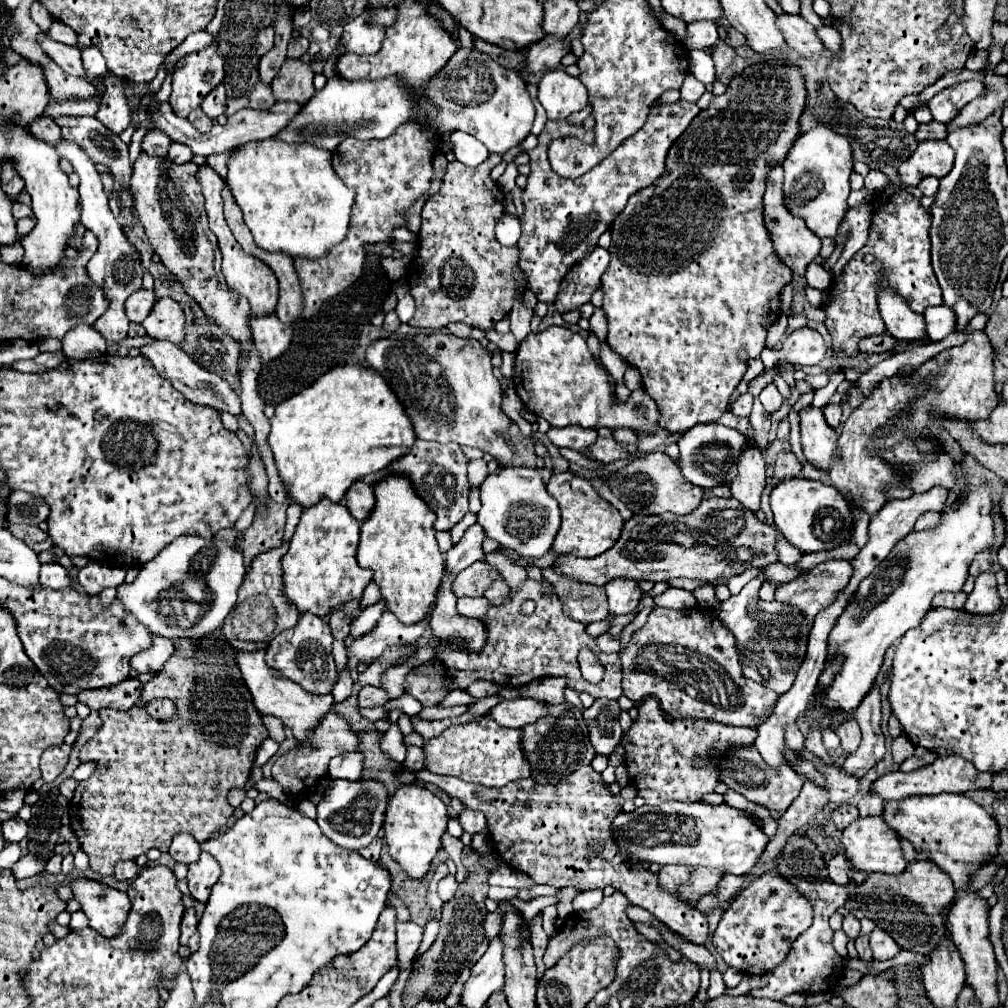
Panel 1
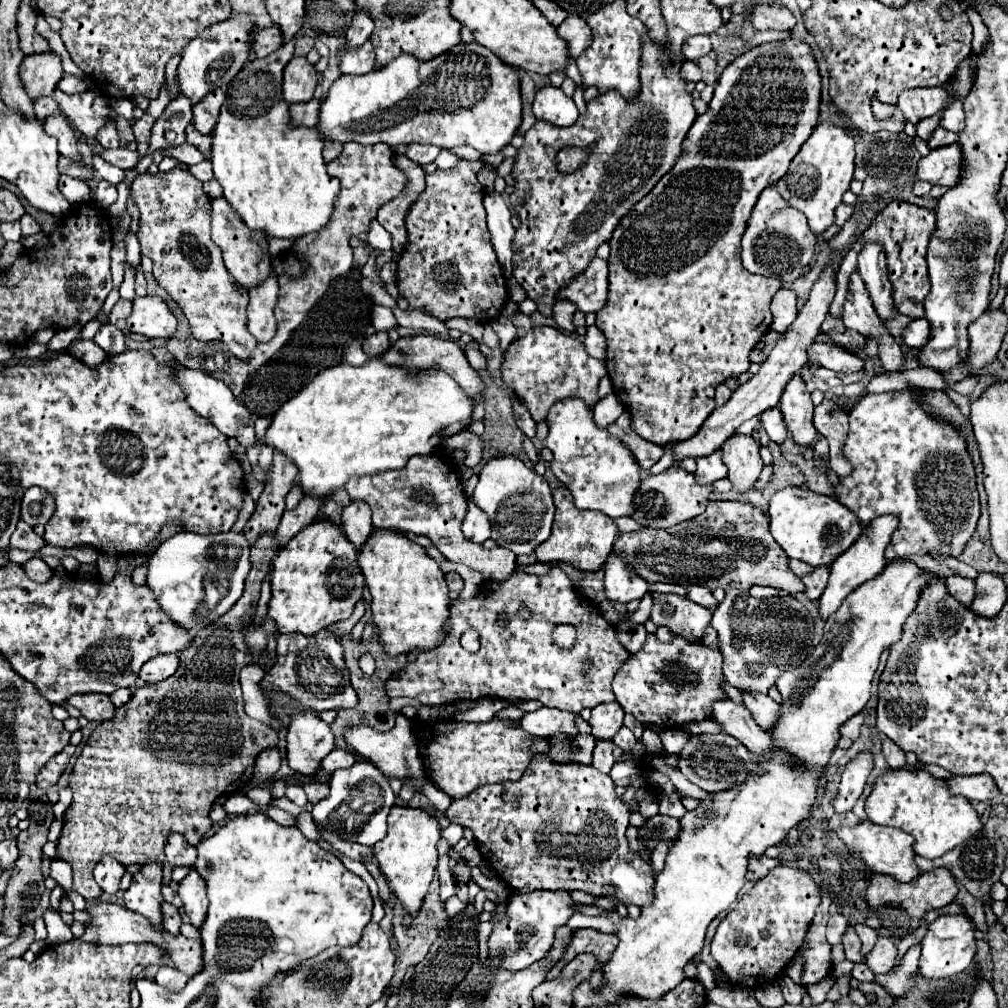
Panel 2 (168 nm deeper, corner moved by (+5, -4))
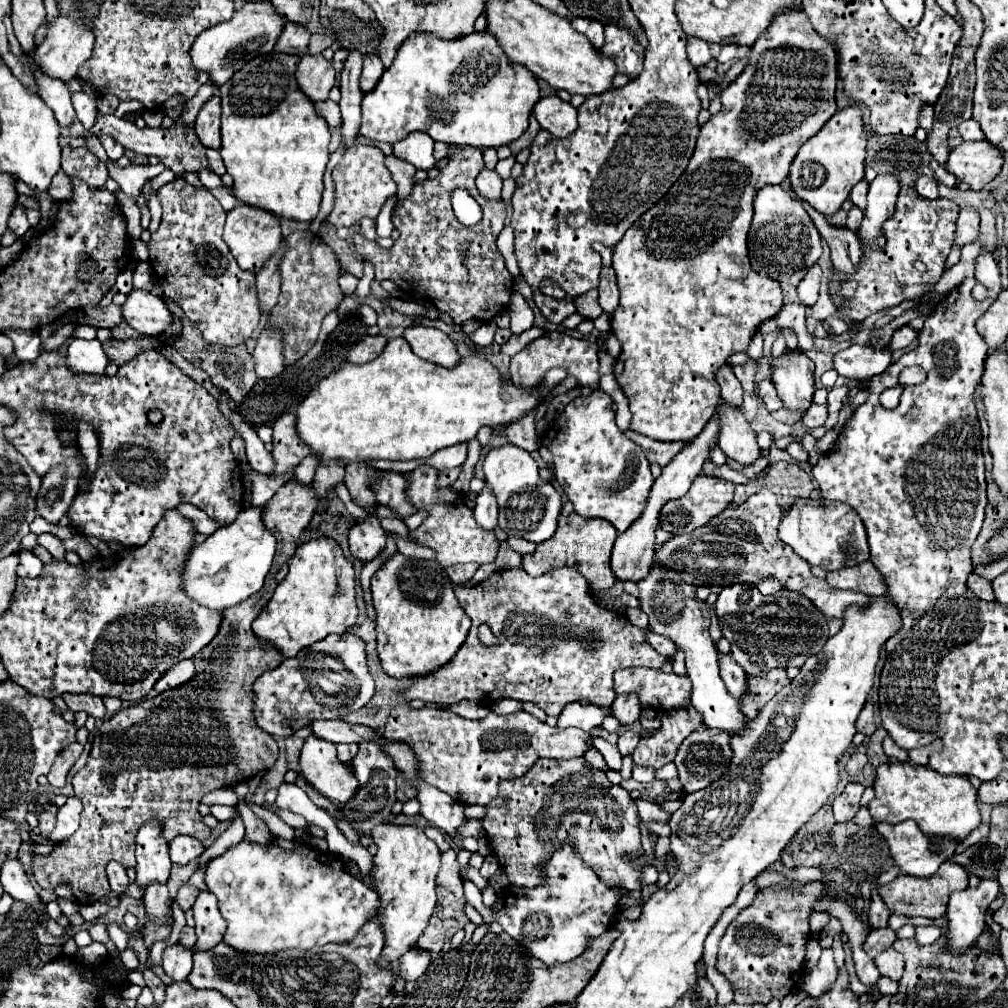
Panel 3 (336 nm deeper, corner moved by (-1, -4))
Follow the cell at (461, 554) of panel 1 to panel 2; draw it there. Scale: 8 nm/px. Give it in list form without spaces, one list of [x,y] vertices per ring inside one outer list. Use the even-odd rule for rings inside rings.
[[[474,500],[468,502],[468,514],[462,522],[462,532],[466,536],[466,540],[474,542],[474,544],[482,544],[484,540],[490,538],[490,522],[488,522],[488,516],[476,508]]]

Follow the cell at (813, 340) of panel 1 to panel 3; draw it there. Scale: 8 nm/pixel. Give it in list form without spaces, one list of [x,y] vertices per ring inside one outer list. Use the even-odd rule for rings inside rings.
[[[852,344],[850,348],[834,356],[834,368],[844,378],[870,380],[876,374],[882,374],[892,364],[890,350],[876,350],[870,346]]]

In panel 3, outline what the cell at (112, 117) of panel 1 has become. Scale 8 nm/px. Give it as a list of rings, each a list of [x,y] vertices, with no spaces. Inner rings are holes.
[[[100,136],[100,142],[102,142],[102,146],[104,146],[104,150],[106,150],[110,160],[116,162],[124,154],[124,148],[112,136]]]

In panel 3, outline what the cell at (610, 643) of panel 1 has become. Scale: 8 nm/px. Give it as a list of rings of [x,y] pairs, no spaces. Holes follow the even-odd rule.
[[[648,632],[648,644],[652,644],[652,648],[656,648],[664,656],[674,656],[678,652],[676,644],[672,640],[668,640],[666,636],[660,636],[656,632]]]

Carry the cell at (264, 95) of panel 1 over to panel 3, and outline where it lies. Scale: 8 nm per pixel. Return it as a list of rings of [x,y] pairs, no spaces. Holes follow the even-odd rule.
[[[270,52],[250,60],[244,68],[220,86],[222,100],[222,158],[228,174],[234,178],[236,198],[244,204],[264,208],[276,216],[286,216],[310,222],[318,216],[324,182],[322,176],[328,164],[330,130],[324,118],[314,110],[314,102],[298,88],[296,66],[300,56]]]

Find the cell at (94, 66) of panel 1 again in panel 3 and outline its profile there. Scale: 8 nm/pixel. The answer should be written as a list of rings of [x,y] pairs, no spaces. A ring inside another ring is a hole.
[[[76,92],[76,94],[72,94],[72,104],[74,104],[78,120],[82,122],[86,132],[90,132],[90,128],[96,124],[96,116],[98,116],[96,98],[90,98],[84,92]]]

